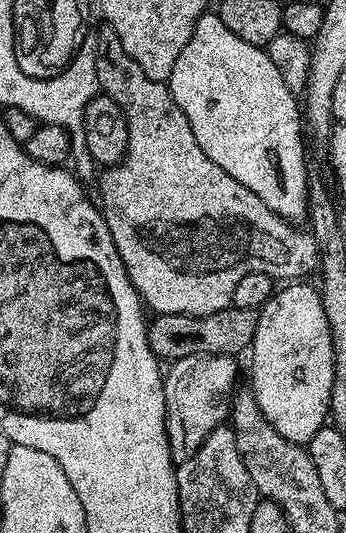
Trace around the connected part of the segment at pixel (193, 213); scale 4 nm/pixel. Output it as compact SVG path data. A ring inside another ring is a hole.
M107 27L95 30L97 39L97 67L101 90L114 103L122 107L128 124L128 150L118 164L103 170L104 178L98 187L98 197L106 197L110 209L103 209L104 219L122 263L126 267L128 282L136 288L141 302L153 314L210 315L229 308L234 299L234 287L245 275L265 273L273 279L304 279L307 273L315 274L320 264L316 240L307 228L297 227L278 216L254 191L242 187L234 175L226 175L194 139L186 115L174 103L167 84L150 79L118 43L118 35ZM150 227L156 233L142 237L140 233Z

